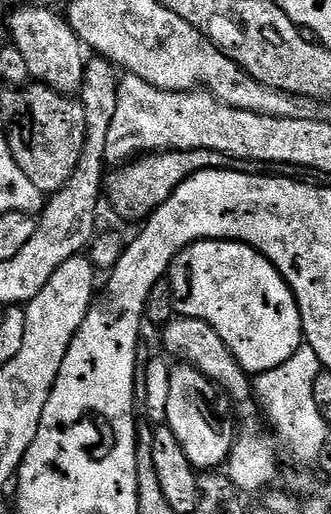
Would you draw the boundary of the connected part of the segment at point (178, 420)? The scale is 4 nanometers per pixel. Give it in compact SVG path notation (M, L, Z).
M180 363L168 371L170 389L164 419L166 426L178 437L190 457L190 465L203 473L220 469L229 462L232 445L238 438L236 419L232 416L233 400L229 399L215 383L211 383L196 367Z

